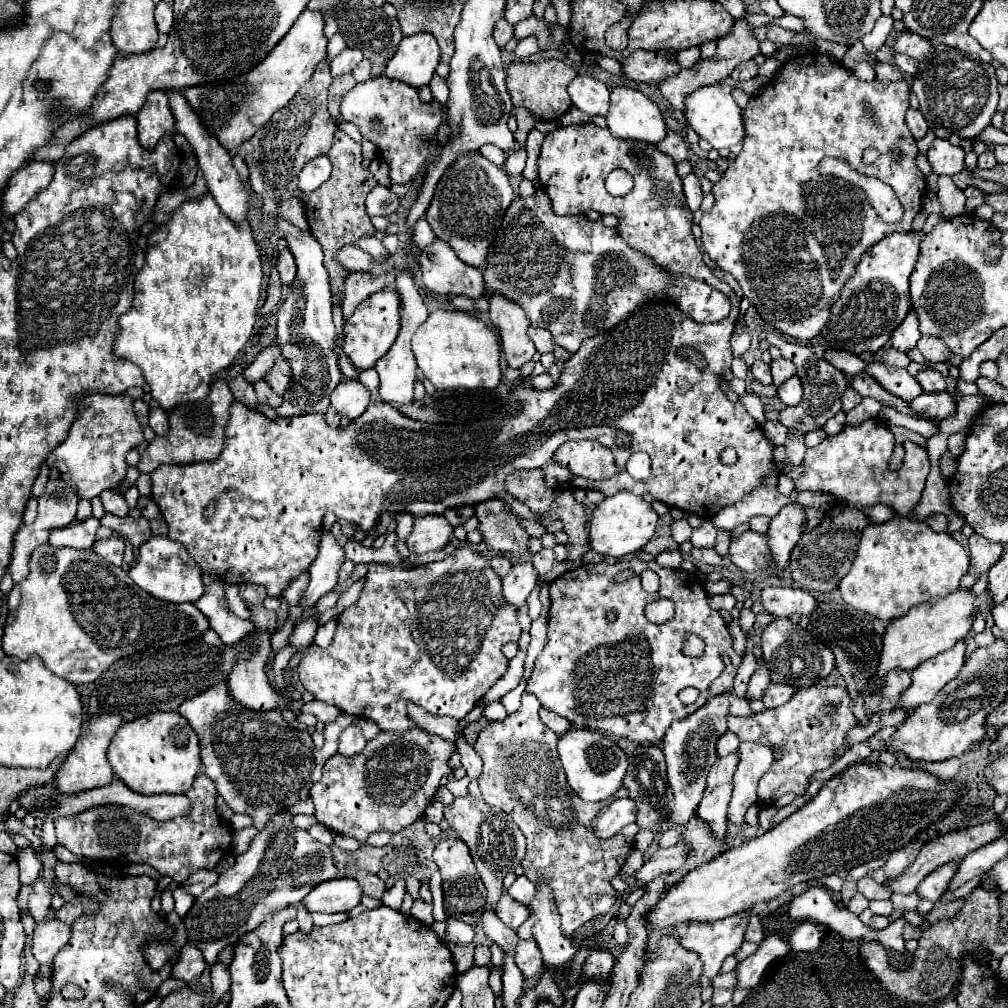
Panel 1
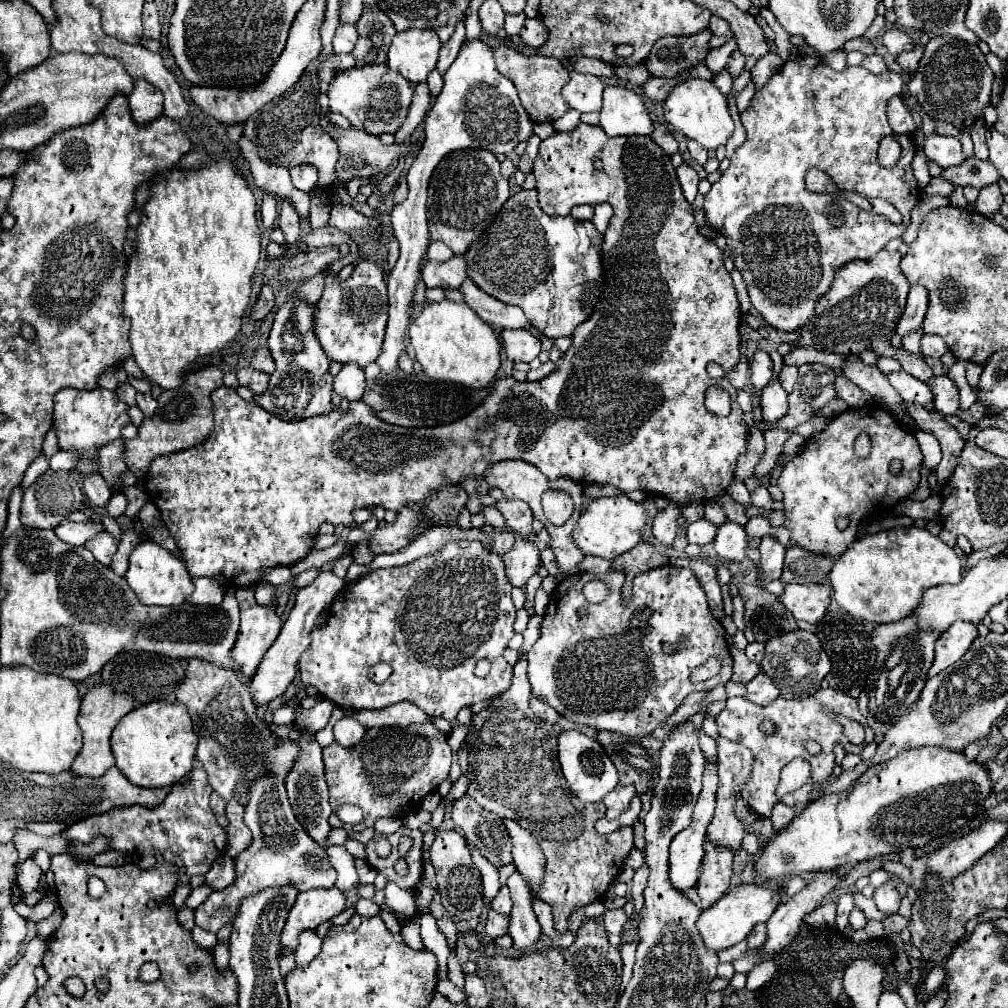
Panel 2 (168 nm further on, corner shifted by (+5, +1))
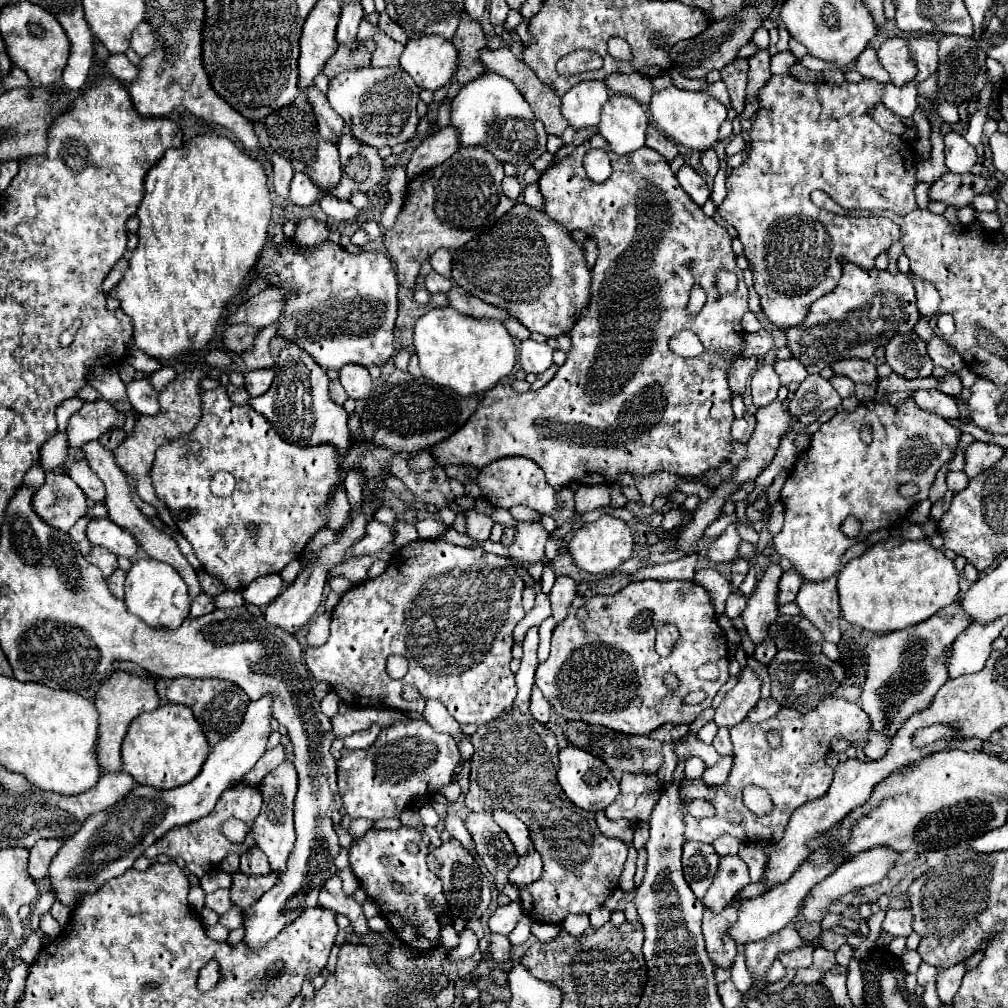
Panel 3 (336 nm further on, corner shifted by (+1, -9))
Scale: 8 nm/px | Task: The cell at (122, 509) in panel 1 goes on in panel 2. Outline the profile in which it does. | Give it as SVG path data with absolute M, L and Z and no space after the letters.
M102 475L100 477L84 477L84 493L86 493L88 501L100 509L104 509L112 497L112 489L102 479Z

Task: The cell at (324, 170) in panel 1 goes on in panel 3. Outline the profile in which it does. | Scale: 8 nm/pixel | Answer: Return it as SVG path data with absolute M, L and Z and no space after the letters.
M296 173L292 183L290 183L290 201L302 207L308 207L316 201L320 189L304 175L304 173Z

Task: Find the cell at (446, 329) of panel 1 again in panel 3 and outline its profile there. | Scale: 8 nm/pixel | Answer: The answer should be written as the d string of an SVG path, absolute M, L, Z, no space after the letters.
M434 307L416 321L414 347L424 377L454 389L458 395L474 395L492 389L510 375L516 363L514 339L500 321L476 319L452 311L450 307Z

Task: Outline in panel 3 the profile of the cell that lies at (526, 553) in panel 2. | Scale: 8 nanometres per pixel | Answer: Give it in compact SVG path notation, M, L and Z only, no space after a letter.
M538 521L530 523L520 523L516 527L516 535L510 549L510 555L516 559L526 559L526 561L540 561L544 555L544 545L548 541L548 531L542 527Z

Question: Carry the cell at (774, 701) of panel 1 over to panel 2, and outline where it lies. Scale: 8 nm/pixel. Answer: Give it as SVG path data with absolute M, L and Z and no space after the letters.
M758 673L746 687L748 687L746 699L756 703L756 705L768 705L780 695L780 691L772 683L772 679L768 675L764 675L764 673Z

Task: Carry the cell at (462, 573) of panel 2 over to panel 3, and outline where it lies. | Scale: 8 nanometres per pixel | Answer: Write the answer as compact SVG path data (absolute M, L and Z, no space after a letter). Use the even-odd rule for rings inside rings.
M418 539L412 543L406 543L402 549L398 549L392 559L388 569L378 577L378 579L368 579L360 585L354 585L350 591L346 591L340 599L340 603L336 605L334 613L332 613L332 625L330 625L330 637L324 645L320 647L306 647L304 651L304 659L306 665L310 669L310 673L314 675L316 681L326 681L332 685L332 689L340 695L340 699L348 705L348 707L376 707L376 705L386 705L398 711L418 711L422 713L426 699L438 699L448 711L450 715L458 721L458 723L472 723L472 725L484 725L492 719L496 719L504 709L508 709L514 699L516 699L516 681L514 681L514 673L510 671L510 661L512 661L512 645L514 645L514 637L512 631L516 627L516 623L526 615L522 609L522 591L524 591L526 583L524 579L518 575L516 567L510 565L510 561L506 557L494 555L494 553L486 553L480 547L458 547L452 545L444 539ZM390 655L402 655L408 659L410 663L410 671L406 673L404 679L400 681L392 681L386 673L386 659ZM402 685L414 685L420 693L418 701L406 701L402 697Z

